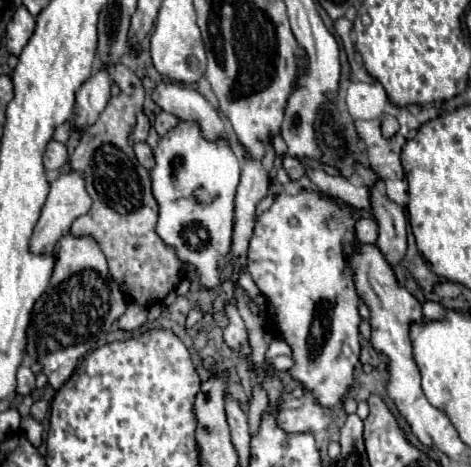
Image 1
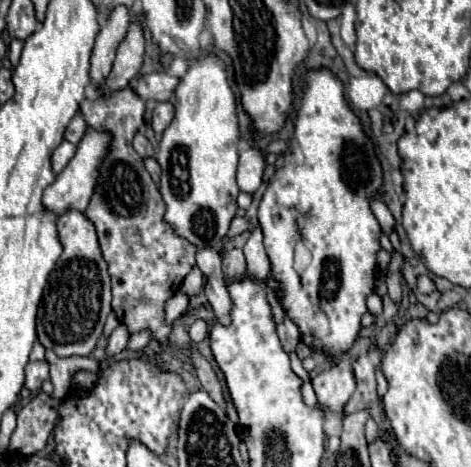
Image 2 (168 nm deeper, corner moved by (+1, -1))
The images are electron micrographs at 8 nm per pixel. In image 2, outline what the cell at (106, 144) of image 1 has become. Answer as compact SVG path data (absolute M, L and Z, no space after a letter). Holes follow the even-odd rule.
M123 87L111 91L107 97L97 97L93 101L83 99L79 113L85 117L89 129L107 131L111 135L85 217L95 225L99 247L109 263L113 311L117 319L127 325L129 333L151 329L155 339L165 339L171 327L163 323L163 305L179 291L183 279L195 267L197 249L173 235L173 229L163 221L165 205L161 193L145 171L141 157L131 147L131 139L143 123L145 103L131 87Z

